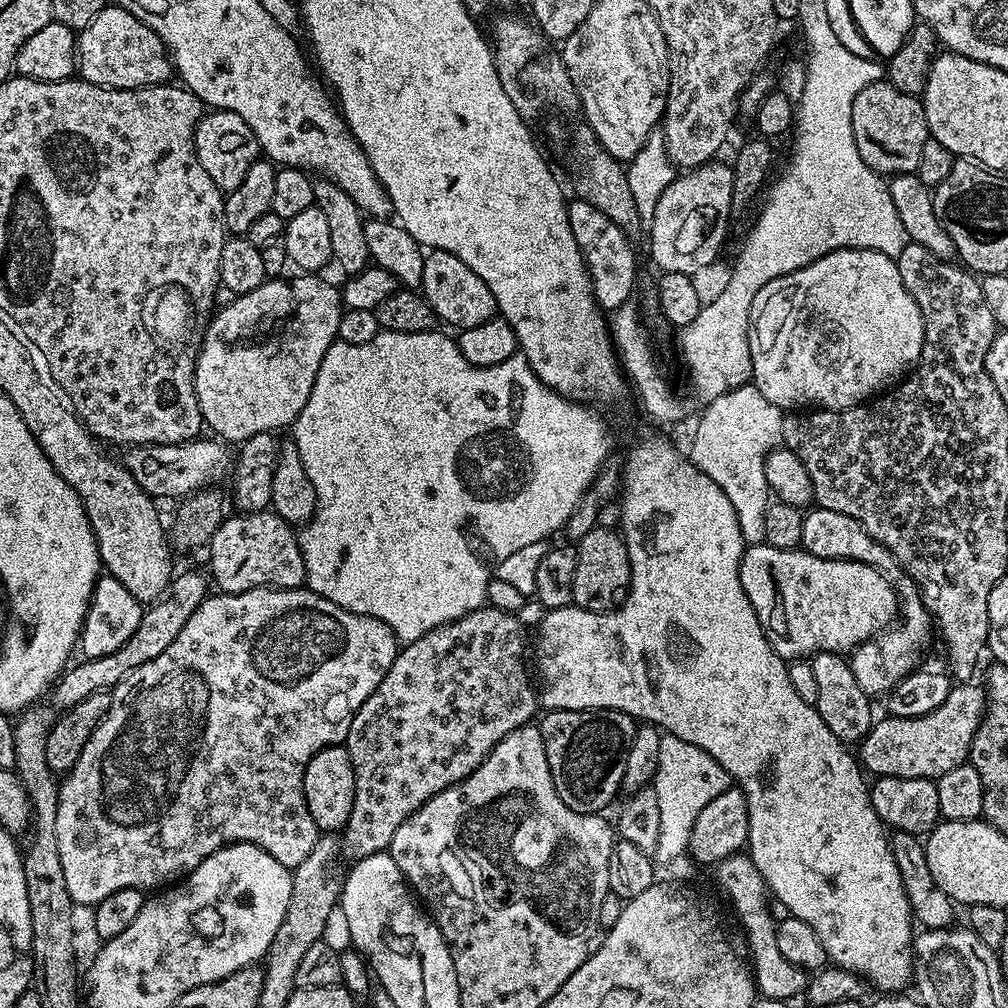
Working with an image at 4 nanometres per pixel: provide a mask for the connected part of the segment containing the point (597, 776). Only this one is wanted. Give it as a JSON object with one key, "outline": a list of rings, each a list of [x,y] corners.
{"outline":[[[557,708],[548,710],[543,713],[538,720],[538,727],[542,734],[542,742],[546,746],[546,762],[550,762],[550,774],[554,778],[554,790],[558,790],[558,798],[562,798],[562,802],[566,802],[566,806],[570,806],[570,810],[578,810],[579,812],[595,812],[603,813],[604,807],[611,802],[622,788],[622,774],[626,770],[626,754],[630,754],[630,742],[634,742],[634,734],[638,727],[637,721],[631,716],[627,716],[625,712],[618,710],[610,710],[609,708],[587,708],[586,710],[566,710],[565,708]]]}

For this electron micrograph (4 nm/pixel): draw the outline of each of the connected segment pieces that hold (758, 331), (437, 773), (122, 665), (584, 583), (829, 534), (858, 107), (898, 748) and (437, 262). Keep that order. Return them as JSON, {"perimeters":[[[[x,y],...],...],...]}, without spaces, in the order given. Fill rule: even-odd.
{"perimeters":[[[[839,248],[837,252],[826,254],[804,268],[779,276],[758,290],[751,303],[751,322],[748,327],[748,345],[752,362],[752,383],[764,398],[773,402],[782,410],[839,410],[852,408],[855,404],[865,403],[900,383],[912,371],[920,359],[922,342],[924,341],[924,319],[906,286],[902,286],[902,274],[898,274],[898,266],[893,257],[866,250],[865,248]]],[[[485,606],[454,622],[430,630],[422,638],[405,643],[397,651],[386,678],[378,682],[378,690],[374,690],[374,694],[370,694],[370,698],[362,702],[362,706],[354,714],[354,722],[350,722],[350,734],[346,747],[350,754],[350,762],[354,766],[354,806],[350,810],[348,823],[342,829],[342,856],[345,861],[348,859],[348,862],[355,862],[370,854],[385,851],[391,845],[394,830],[398,830],[398,826],[402,826],[402,822],[406,822],[410,814],[414,814],[427,800],[434,798],[434,794],[454,786],[459,780],[465,780],[487,758],[490,750],[494,750],[494,746],[498,746],[498,742],[506,738],[506,734],[518,730],[537,715],[538,692],[537,689],[532,689],[532,680],[528,677],[528,664],[524,661],[524,651],[527,648],[529,651],[530,640],[524,637],[524,633],[526,633],[526,627],[516,614]]],[[[184,572],[181,576],[179,573],[169,584],[166,595],[144,608],[142,618],[138,622],[138,630],[134,630],[132,637],[126,642],[122,642],[122,646],[118,646],[118,650],[114,650],[114,654],[102,654],[102,658],[84,658],[81,659],[81,664],[73,663],[71,666],[65,667],[51,693],[51,696],[53,695],[52,701],[50,701],[51,707],[63,710],[78,706],[78,702],[90,698],[90,694],[106,692],[115,688],[135,668],[158,658],[158,654],[162,654],[162,650],[166,650],[166,646],[170,646],[170,642],[174,642],[174,638],[178,638],[178,634],[182,634],[182,626],[186,626],[186,622],[190,622],[190,614],[194,614],[194,610],[198,610],[204,597],[209,595],[210,580],[205,573],[204,576],[200,572]]],[[[597,526],[580,539],[575,549],[572,604],[586,612],[612,612],[619,608],[628,596],[628,587],[632,585],[632,567],[624,537],[619,531],[612,529],[611,532],[608,526]]],[[[813,507],[804,516],[799,547],[818,558],[857,560],[869,564],[892,583],[898,601],[898,622],[877,636],[871,636],[866,643],[859,644],[850,653],[852,673],[858,686],[866,690],[869,698],[877,698],[876,696],[880,695],[883,697],[892,691],[892,687],[899,680],[906,678],[909,672],[917,667],[916,655],[931,642],[932,636],[934,640],[934,621],[922,602],[919,586],[904,573],[904,567],[897,562],[894,554],[890,554],[890,550],[886,550],[886,546],[870,538],[870,534],[866,534],[864,527],[854,518],[850,518],[850,514],[838,514],[838,510]]],[[[887,82],[866,86],[854,98],[852,129],[862,162],[888,178],[900,172],[915,172],[922,146],[930,138],[921,97],[902,94],[902,90]]],[[[957,683],[946,694],[946,702],[930,714],[902,718],[891,714],[885,720],[877,719],[864,740],[858,745],[858,759],[865,773],[873,777],[926,778],[936,780],[946,770],[968,760],[968,751],[974,734],[984,717],[986,692],[983,687]]],[[[429,251],[424,257],[422,266],[422,296],[427,300],[437,317],[448,324],[453,324],[456,330],[470,326],[482,326],[482,322],[493,319],[497,315],[494,294],[462,258],[449,252]]]]}

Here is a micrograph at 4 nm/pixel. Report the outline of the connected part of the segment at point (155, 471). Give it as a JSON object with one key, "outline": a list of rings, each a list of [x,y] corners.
{"outline":[[[197,438],[185,444],[138,444],[127,449],[122,456],[124,467],[130,470],[134,482],[142,486],[148,496],[180,496],[187,498],[201,488],[215,485],[216,480],[227,481],[234,464],[233,453],[228,453],[229,445],[216,438]]]}

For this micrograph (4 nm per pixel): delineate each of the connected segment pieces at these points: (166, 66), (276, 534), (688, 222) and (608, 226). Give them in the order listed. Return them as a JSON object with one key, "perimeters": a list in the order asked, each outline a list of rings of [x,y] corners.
{"perimeters":[[[[115,6],[104,8],[98,14],[98,18],[90,22],[90,26],[79,29],[76,37],[76,62],[79,79],[103,88],[150,88],[154,84],[171,81],[174,76],[168,50],[158,38],[158,34],[150,30],[146,22],[134,18],[130,10]]],[[[245,512],[229,515],[206,546],[212,563],[211,579],[221,593],[245,592],[251,588],[299,588],[305,583],[304,559],[293,525],[276,512]]],[[[709,162],[677,175],[676,179],[662,190],[662,198],[658,198],[658,207],[654,209],[654,218],[650,221],[652,228],[648,232],[648,248],[652,251],[652,260],[660,272],[677,272],[692,276],[703,268],[708,268],[716,260],[716,251],[728,232],[728,216],[732,212],[732,191],[734,190],[734,174],[727,163]]],[[[572,198],[566,204],[570,218],[570,230],[574,230],[574,238],[578,242],[578,250],[582,250],[582,258],[588,267],[588,276],[592,279],[592,293],[596,296],[596,303],[604,310],[615,310],[633,299],[632,291],[636,288],[636,252],[632,249],[629,233],[624,232],[602,210],[590,206],[590,202],[579,198]]]]}

